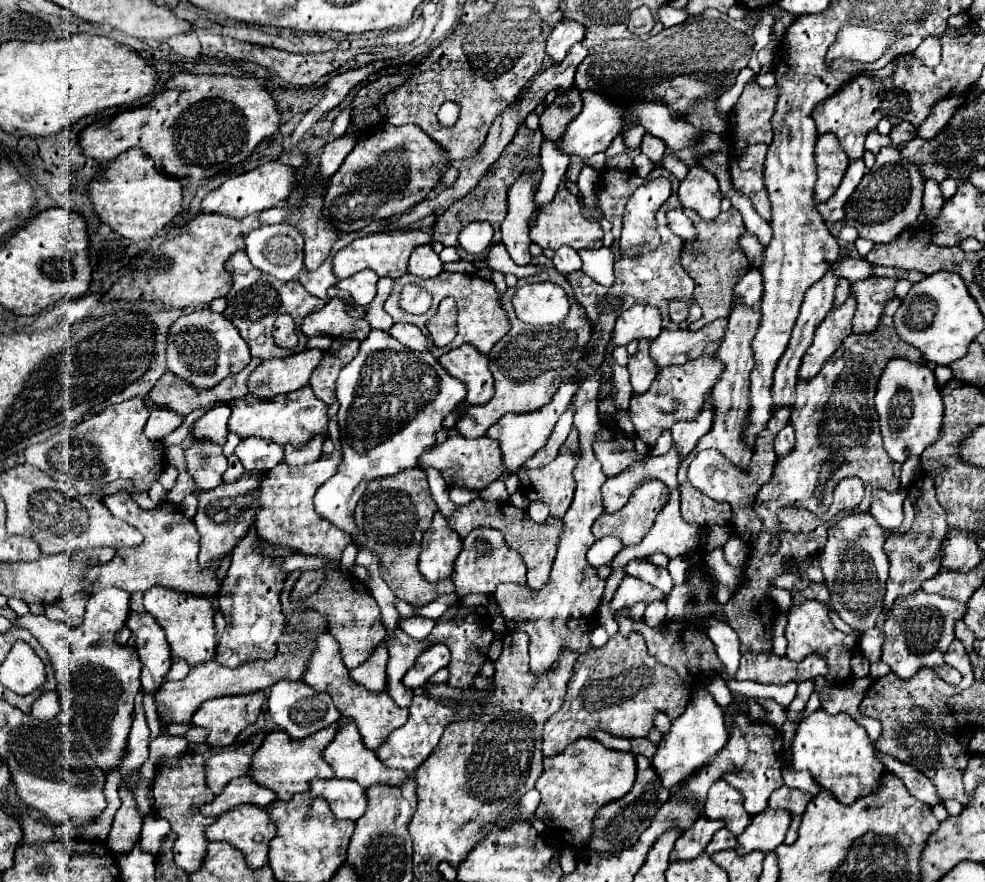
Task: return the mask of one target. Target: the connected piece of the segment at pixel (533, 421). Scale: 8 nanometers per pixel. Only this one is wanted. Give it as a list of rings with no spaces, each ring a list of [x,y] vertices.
[[[577,377],[577,381],[565,381],[565,385],[561,385],[561,389],[557,389],[557,393],[553,395],[553,401],[549,401],[549,405],[545,405],[545,409],[537,409],[537,413],[505,415],[505,417],[501,417],[501,421],[497,421],[487,431],[487,437],[497,439],[501,445],[507,473],[515,473],[525,463],[525,459],[533,457],[533,453],[537,453],[545,445],[545,441],[549,439],[549,433],[553,431],[553,425],[557,423],[559,415],[565,413],[573,395],[577,393],[577,389],[579,389],[579,377]]]

